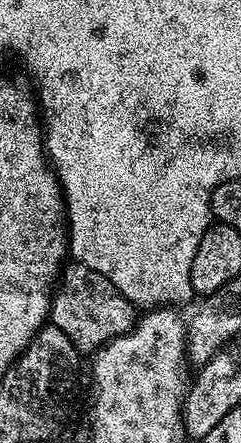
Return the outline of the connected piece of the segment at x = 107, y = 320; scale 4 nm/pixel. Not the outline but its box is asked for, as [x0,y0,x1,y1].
[49,262,135,354]

